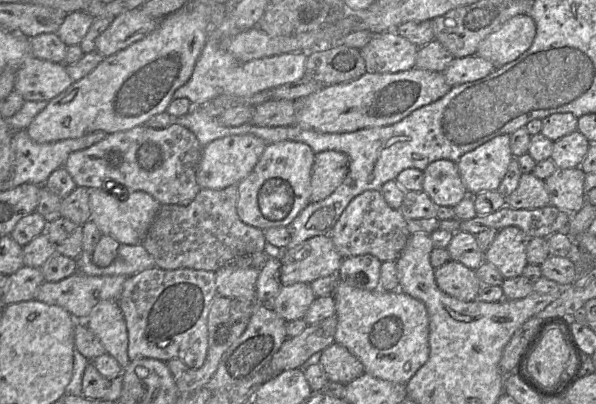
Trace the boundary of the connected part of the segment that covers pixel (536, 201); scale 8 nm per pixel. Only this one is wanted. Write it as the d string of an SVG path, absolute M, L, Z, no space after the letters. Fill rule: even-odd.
M532 173L522 174L518 187L506 197L506 205L513 209L537 209L550 204L545 181Z

